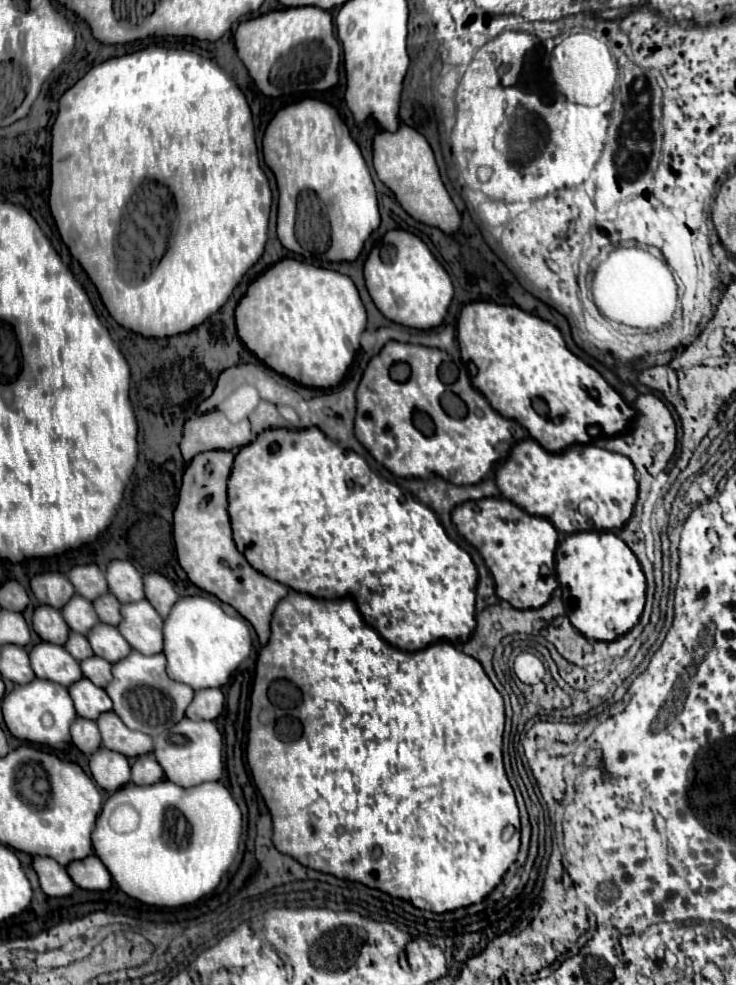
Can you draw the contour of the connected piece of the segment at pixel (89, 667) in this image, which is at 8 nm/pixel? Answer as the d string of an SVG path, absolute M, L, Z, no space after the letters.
M92 656L92 658L84 660L80 666L82 666L84 676L86 676L90 682L94 682L96 686L106 688L106 686L110 684L110 680L112 680L112 666L110 666L108 662L104 662L104 658Z

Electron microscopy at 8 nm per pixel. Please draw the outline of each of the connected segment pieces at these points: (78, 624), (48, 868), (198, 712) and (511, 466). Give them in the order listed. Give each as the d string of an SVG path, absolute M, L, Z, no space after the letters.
M78 594L72 598L72 602L68 602L68 606L64 606L62 616L64 616L68 628L82 636L86 636L88 630L100 622L92 602L88 602L86 598L80 598Z
M36 856L32 866L38 872L40 886L42 886L44 894L48 894L52 898L60 898L60 896L70 896L76 890L76 886L72 882L72 878L68 876L66 868L60 866L56 860Z
M198 690L186 710L186 716L192 720L216 720L222 710L224 694L220 690Z
M526 438L520 446L516 446L516 450L512 450L512 458L508 458L508 462L500 462L500 466L496 466L496 484L510 502L528 514L548 518L562 534L572 534L584 532L586 526L590 528L590 520L582 518L578 510L580 502L586 498L592 498L598 506L598 512L592 516L594 528L624 528L638 500L638 480L634 474L636 470L630 458L594 444L570 446L568 452L552 454L546 452L536 440Z

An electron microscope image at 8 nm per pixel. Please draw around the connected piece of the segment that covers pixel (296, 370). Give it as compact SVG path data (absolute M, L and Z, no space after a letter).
M284 258L270 266L236 308L238 336L246 348L274 372L306 388L336 388L360 348L366 310L354 282L326 268Z

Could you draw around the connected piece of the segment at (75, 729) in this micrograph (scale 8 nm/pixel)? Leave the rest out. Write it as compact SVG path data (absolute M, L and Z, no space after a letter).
M76 718L70 734L72 734L72 742L76 744L76 748L86 756L90 756L92 752L96 752L102 746L100 730L98 730L96 722L92 722L92 720Z

